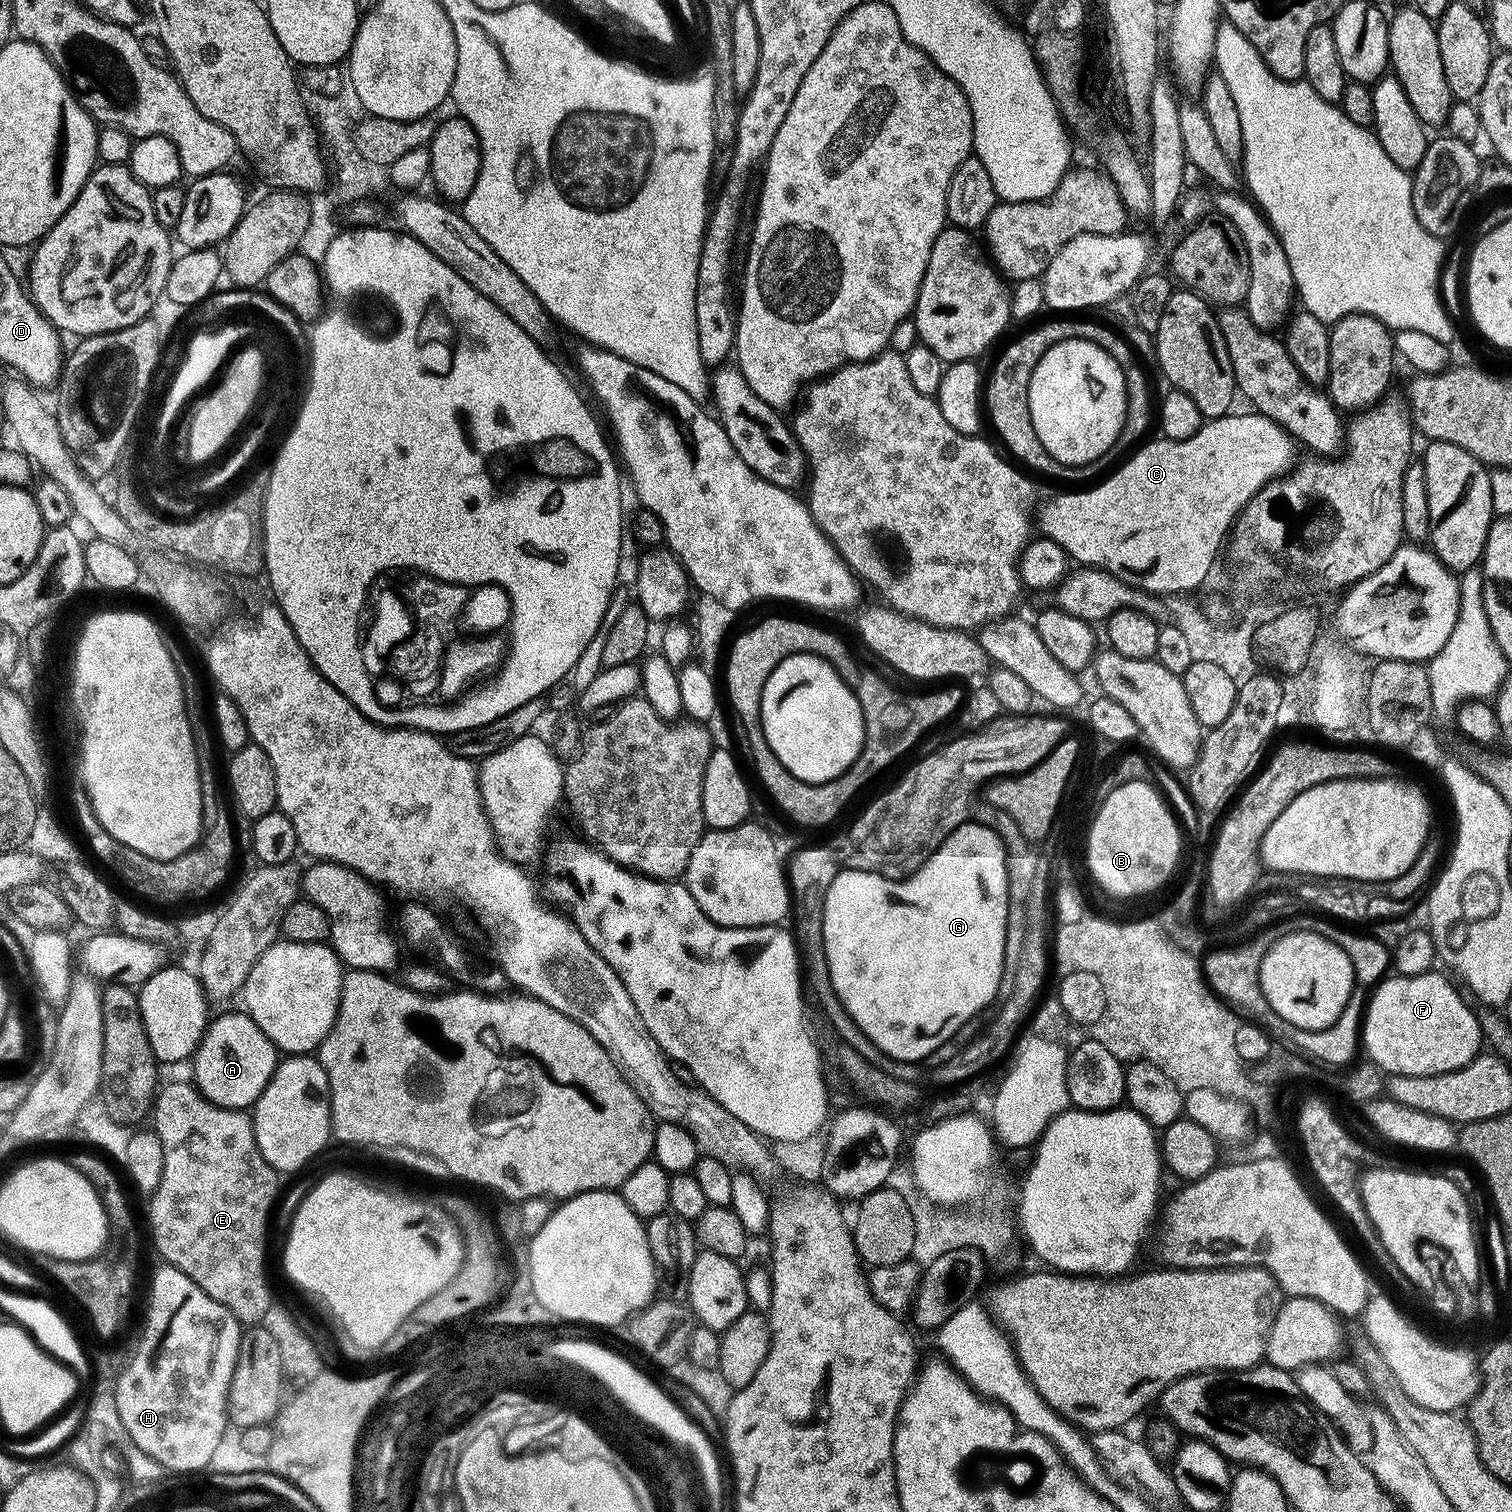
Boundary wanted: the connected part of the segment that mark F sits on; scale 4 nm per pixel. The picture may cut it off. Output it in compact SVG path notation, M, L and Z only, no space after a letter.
M1433 970L1417 976L1389 975L1376 984L1362 1021L1362 1048L1367 1059L1372 1061L1385 1073L1391 1074L1442 1074L1464 1068L1481 1051L1482 1035L1478 1018L1469 1004L1460 997L1457 985L1439 976Z

